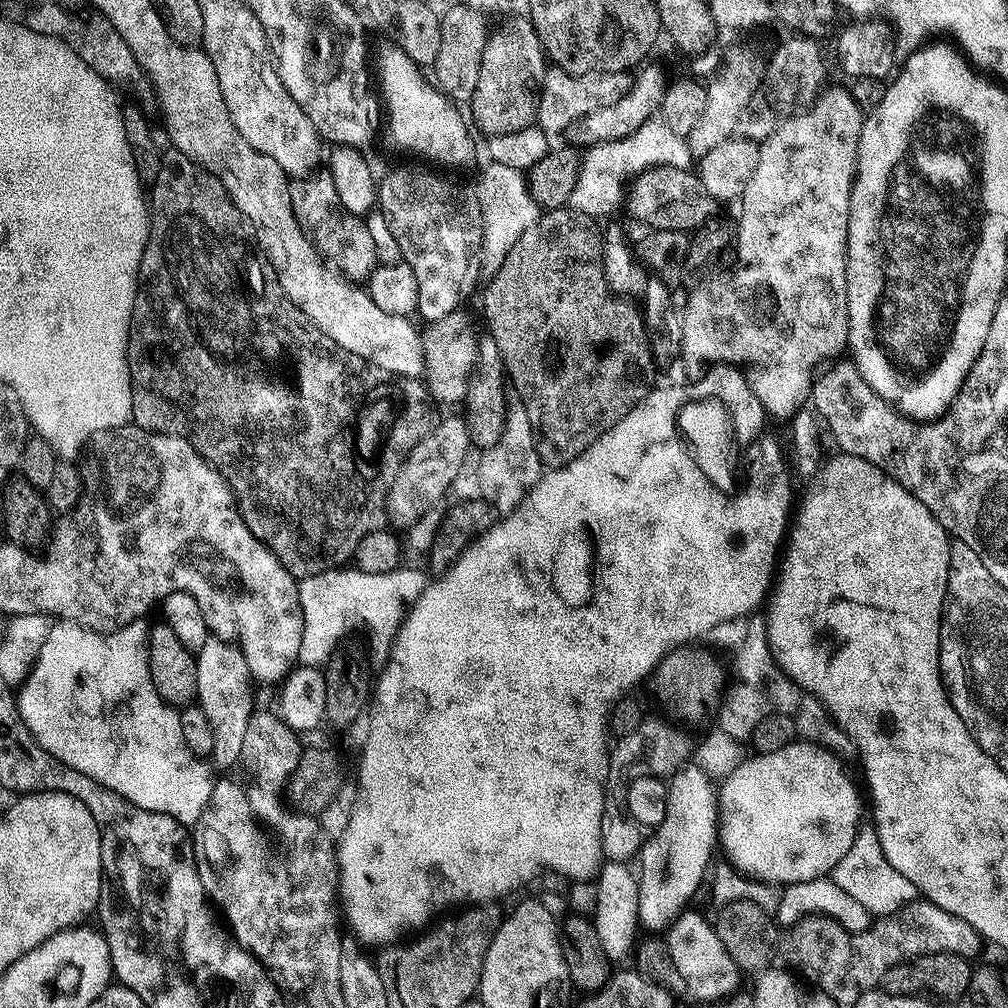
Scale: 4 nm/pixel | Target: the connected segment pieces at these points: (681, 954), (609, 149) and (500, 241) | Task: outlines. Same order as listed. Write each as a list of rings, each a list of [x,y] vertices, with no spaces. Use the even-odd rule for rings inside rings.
[[[692,911],[681,912],[667,929],[666,943],[670,950],[670,958],[674,958],[678,974],[686,978],[689,997],[697,996],[700,1000],[720,1000],[728,995],[731,997],[741,985],[741,969],[736,967],[734,958],[726,954],[726,946],[722,946],[715,927],[709,921],[707,924],[698,913]]]
[[[659,119],[657,124],[649,124],[647,121],[634,129],[630,133],[630,137],[632,140],[629,140],[628,137],[622,138],[624,144],[620,144],[617,140],[601,144],[593,143],[592,149],[586,154],[583,153],[578,182],[574,182],[574,194],[570,201],[573,209],[592,206],[591,191],[594,188],[600,188],[600,200],[608,200],[608,192],[616,192],[616,188],[620,188],[620,180],[624,180],[624,176],[631,180],[632,177],[638,175],[636,168],[644,168],[644,164],[656,165],[656,160],[660,160],[659,166],[693,167],[694,156],[692,160],[692,152],[688,149],[689,141],[685,137],[674,134],[674,130],[670,130],[670,126],[666,126],[664,120]]]
[[[489,163],[484,173],[479,173],[482,182],[482,254],[480,255],[480,275],[492,277],[502,266],[506,254],[510,254],[510,246],[518,242],[518,238],[530,226],[534,226],[542,215],[542,209],[528,190],[525,173],[518,168]]]

